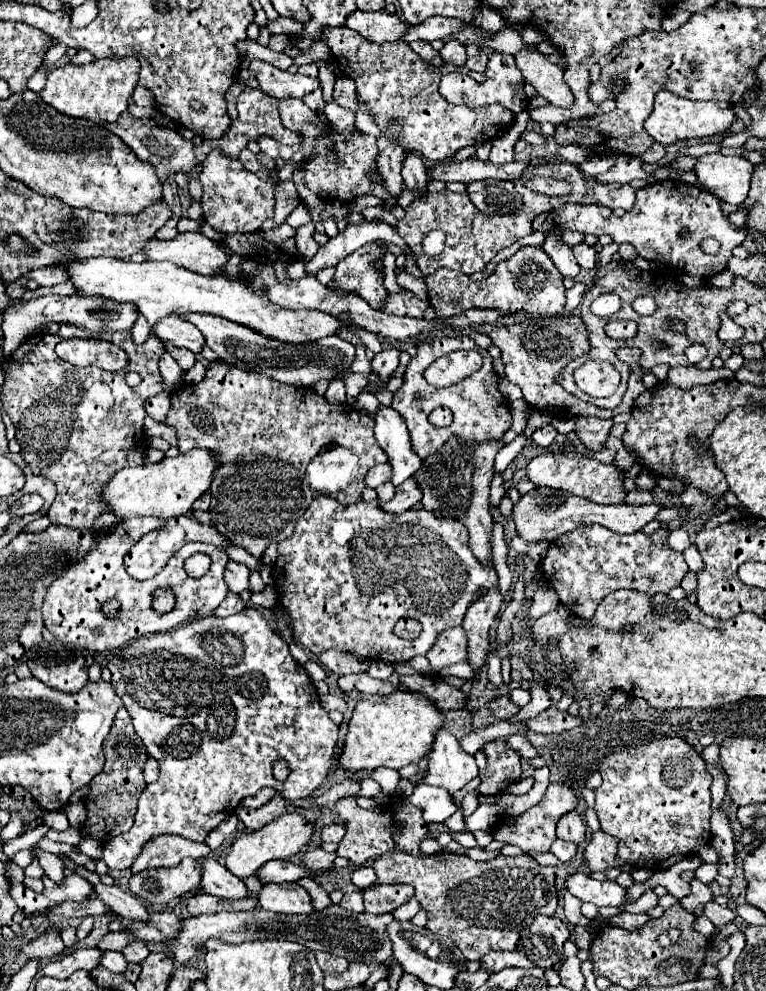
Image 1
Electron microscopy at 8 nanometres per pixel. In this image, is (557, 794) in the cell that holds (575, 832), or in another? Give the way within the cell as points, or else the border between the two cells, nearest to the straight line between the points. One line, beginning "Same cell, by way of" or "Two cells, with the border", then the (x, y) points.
Two cells, with the border (556, 838), (556, 828), (557, 825), (560, 823), (560, 820), (565, 815), (568, 815), (571, 811), (576, 811)

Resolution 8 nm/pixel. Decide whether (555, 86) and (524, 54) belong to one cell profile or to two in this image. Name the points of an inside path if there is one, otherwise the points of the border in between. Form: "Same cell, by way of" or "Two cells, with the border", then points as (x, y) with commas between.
Same cell, by way of (542, 67)

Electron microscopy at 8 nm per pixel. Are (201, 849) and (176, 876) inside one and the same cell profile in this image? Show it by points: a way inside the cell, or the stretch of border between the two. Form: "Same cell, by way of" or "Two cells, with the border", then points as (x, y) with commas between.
Two cells, with the border (133, 874), (140, 873), (145, 869), (176, 867), (179, 863), (184, 862), (186, 858), (202, 860)

